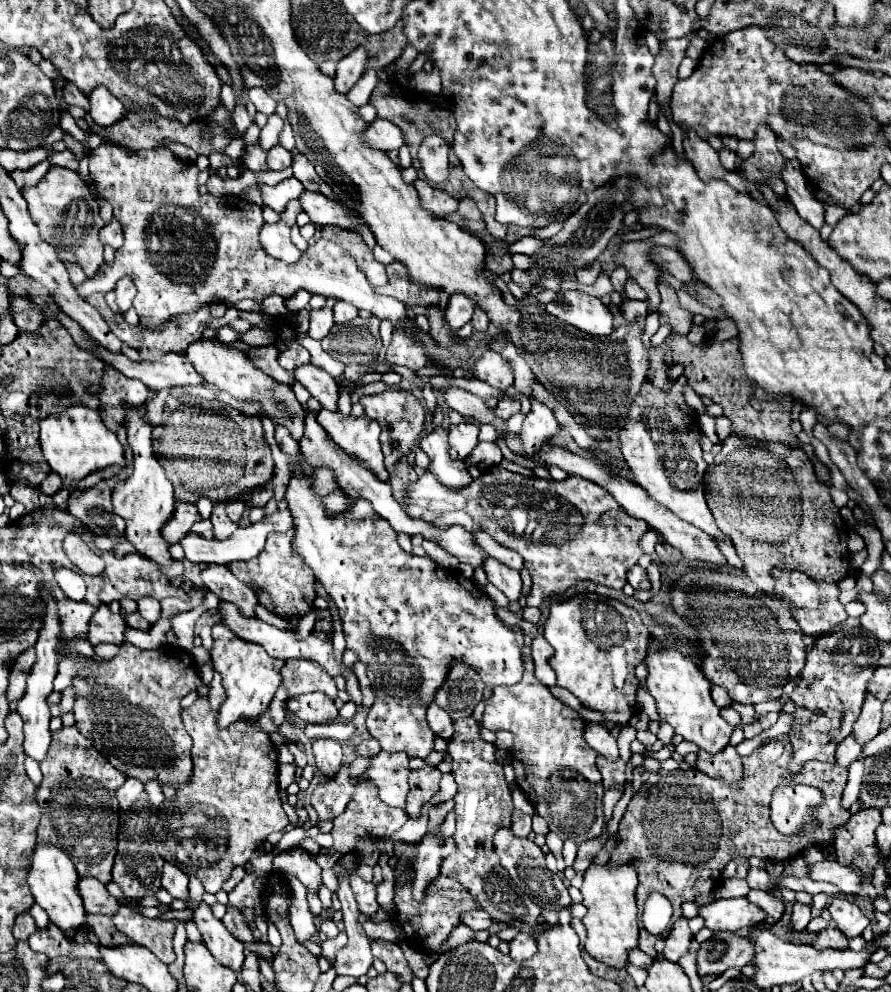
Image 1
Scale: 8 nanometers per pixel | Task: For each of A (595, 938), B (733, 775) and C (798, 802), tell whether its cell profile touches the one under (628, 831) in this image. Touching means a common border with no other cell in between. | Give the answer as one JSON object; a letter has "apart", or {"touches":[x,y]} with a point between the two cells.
{"A":{"touches":[627,865]},"B":{"touches":[709,776]},"C":{"touches":[798,782]}}

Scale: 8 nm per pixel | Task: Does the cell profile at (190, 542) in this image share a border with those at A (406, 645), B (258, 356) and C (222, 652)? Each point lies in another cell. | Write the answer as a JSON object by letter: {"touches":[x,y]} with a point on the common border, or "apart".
{"A":{"touches":[292,518]},"B":"apart","C":"apart"}

